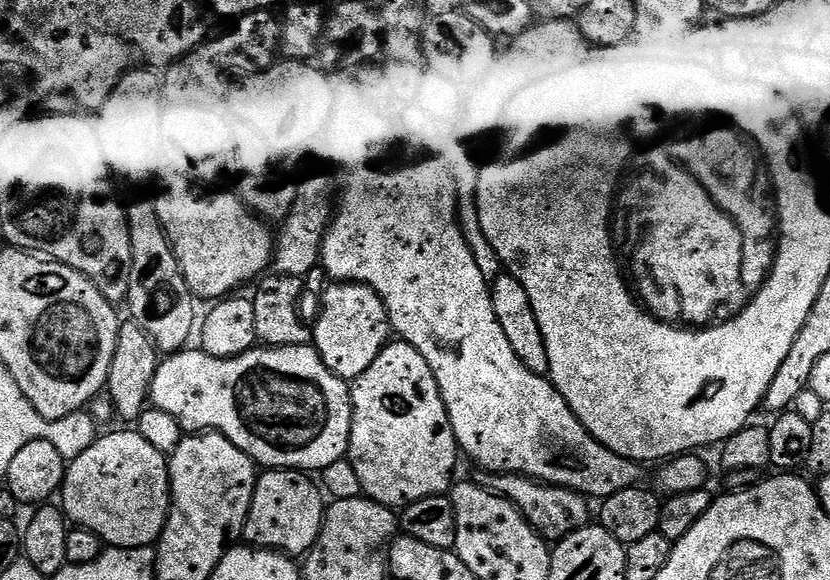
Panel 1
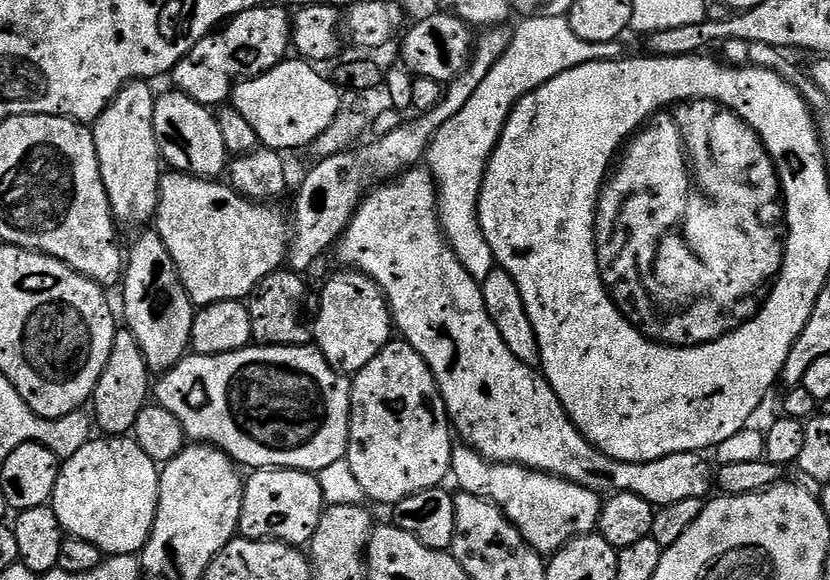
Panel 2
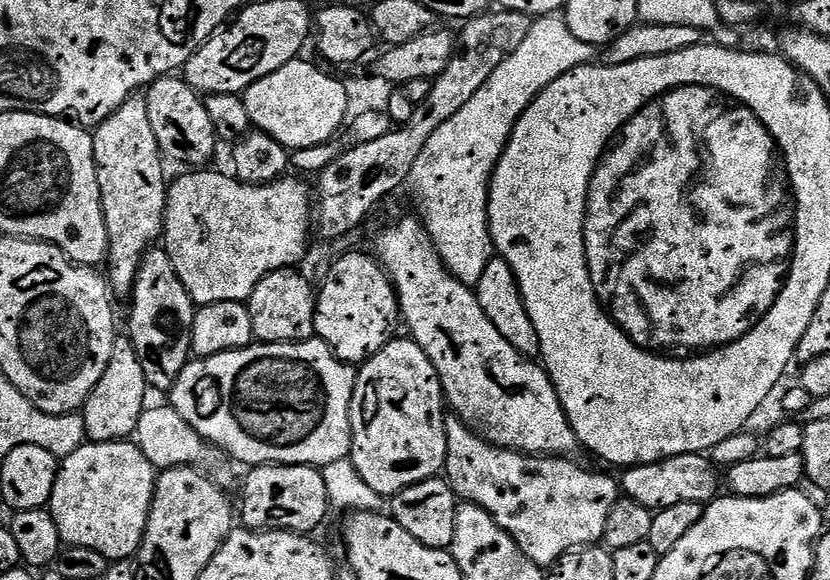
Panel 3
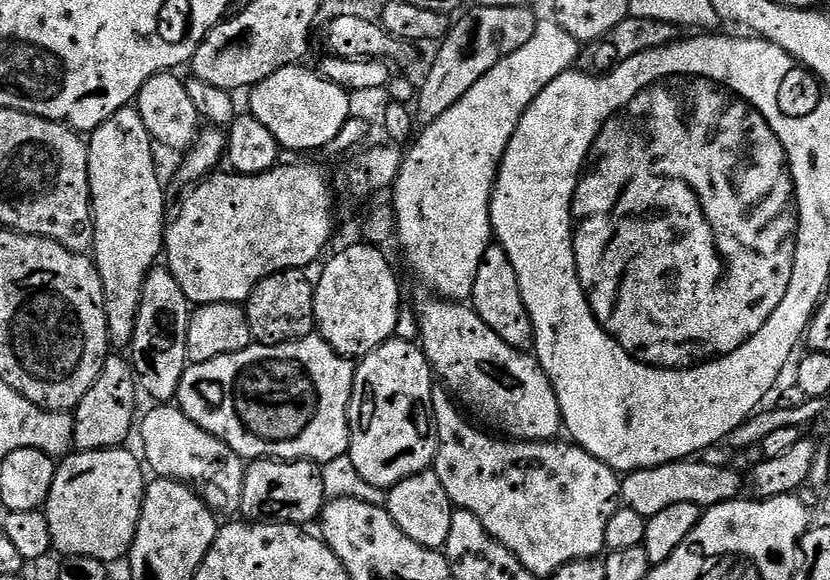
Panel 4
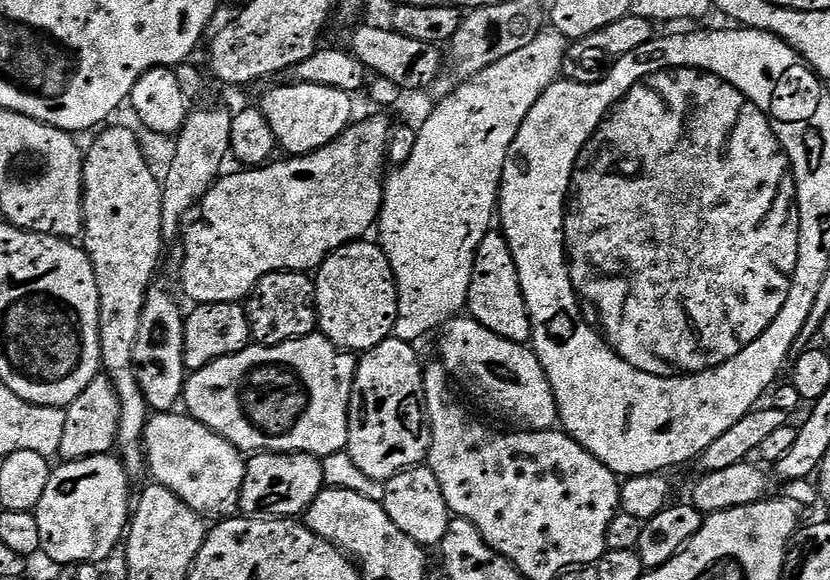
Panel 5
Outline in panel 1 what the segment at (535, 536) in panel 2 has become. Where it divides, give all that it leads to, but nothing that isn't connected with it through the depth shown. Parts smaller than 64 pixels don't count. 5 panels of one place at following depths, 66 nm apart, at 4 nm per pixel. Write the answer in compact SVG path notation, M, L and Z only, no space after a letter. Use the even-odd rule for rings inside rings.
M492 474L487 479L486 487L488 491L495 492L497 496L508 500L513 508L524 517L525 523L545 541L562 540L589 523L589 501L580 493L571 492L569 488L542 484L529 477L515 474Z

